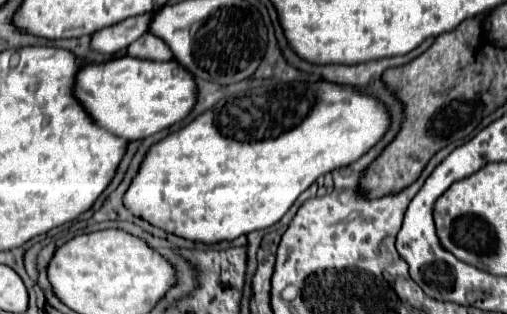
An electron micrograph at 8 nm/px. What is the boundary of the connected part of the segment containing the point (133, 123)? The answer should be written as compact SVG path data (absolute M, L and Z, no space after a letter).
M133 56L87 64L77 76L75 96L99 126L127 140L143 140L191 114L197 102L195 78L177 60L151 62Z

